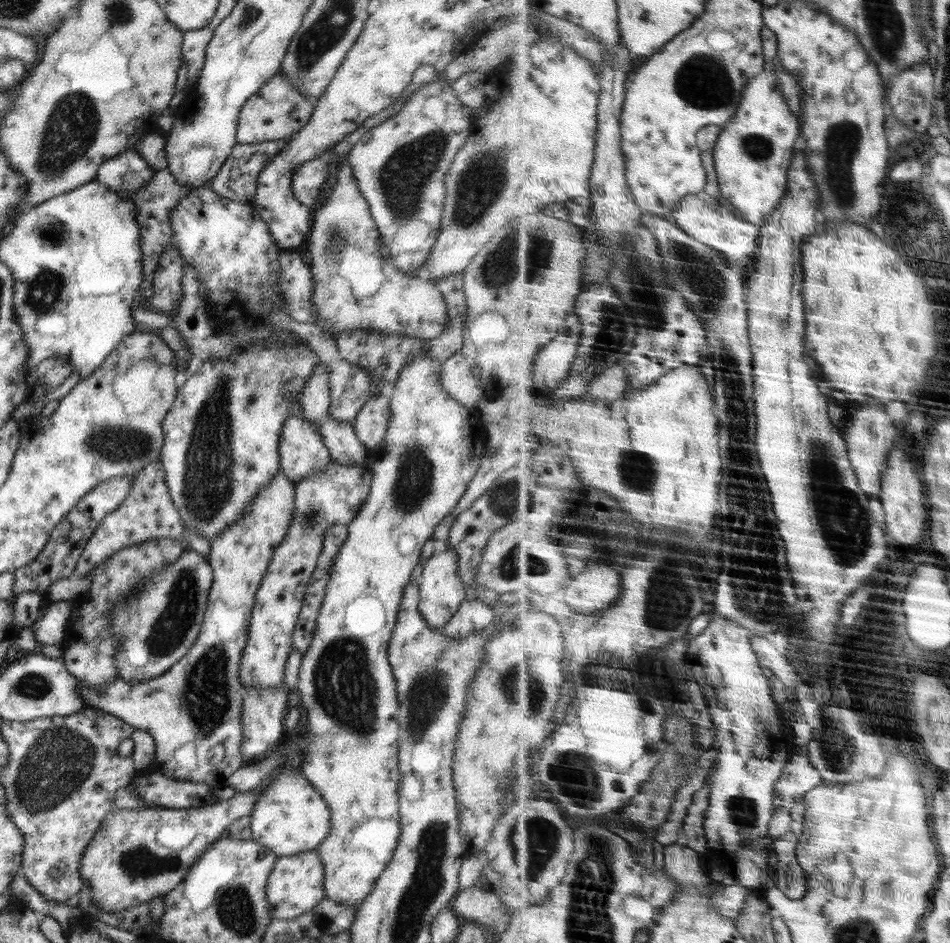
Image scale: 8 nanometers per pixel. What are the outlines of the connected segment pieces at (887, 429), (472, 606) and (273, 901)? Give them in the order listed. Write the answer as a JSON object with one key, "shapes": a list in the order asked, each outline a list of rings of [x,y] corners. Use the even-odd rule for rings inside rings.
{"shapes":[[[[872,402],[872,404],[862,404],[856,414],[852,416],[854,420],[848,426],[846,438],[848,438],[848,446],[851,454],[851,461],[855,466],[855,471],[860,474],[860,486],[876,498],[882,498],[883,473],[887,468],[891,452],[894,450],[894,442],[896,442],[896,426],[894,426],[894,418],[886,414],[886,406],[882,402]]],[[[477,598],[464,599],[454,616],[440,628],[441,633],[446,638],[462,638],[469,632],[490,628],[496,616],[496,608],[484,604]]],[[[317,851],[278,857],[268,875],[265,891],[271,918],[290,920],[310,912],[325,898],[324,869]]]]}

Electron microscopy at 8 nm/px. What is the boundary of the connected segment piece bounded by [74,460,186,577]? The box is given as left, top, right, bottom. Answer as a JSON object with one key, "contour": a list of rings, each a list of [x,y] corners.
{"contour":[[[159,460],[149,462],[134,474],[127,498],[116,507],[116,510],[103,518],[100,526],[97,526],[92,534],[92,538],[88,539],[74,569],[74,577],[89,576],[92,570],[96,570],[96,566],[104,564],[104,560],[108,562],[110,556],[120,554],[120,550],[124,550],[124,547],[160,537],[184,539],[185,526],[168,491],[165,470]]]}

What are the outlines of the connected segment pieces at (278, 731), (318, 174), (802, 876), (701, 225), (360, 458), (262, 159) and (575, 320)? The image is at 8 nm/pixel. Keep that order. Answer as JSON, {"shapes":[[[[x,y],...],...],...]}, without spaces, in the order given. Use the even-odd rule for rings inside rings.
{"shapes":[[[[244,689],[243,705],[241,712],[241,725],[243,732],[242,750],[245,754],[245,760],[264,754],[271,744],[281,741],[283,732],[283,722],[287,709],[290,706],[289,692],[282,690],[262,690]]],[[[313,158],[296,167],[291,176],[291,187],[296,200],[306,207],[315,208],[322,192],[322,185],[328,178],[328,159]]],[[[790,831],[777,839],[774,845],[779,854],[779,870],[775,887],[794,900],[802,900],[810,892],[808,890],[810,874],[800,864],[799,856],[796,854],[800,842],[801,838]]],[[[705,190],[683,198],[680,209],[674,211],[670,218],[685,231],[688,231],[688,234],[700,239],[700,242],[705,242],[716,250],[724,252],[732,262],[740,262],[740,266],[748,264],[748,258],[752,254],[756,254],[758,257],[758,250],[763,238],[762,227],[756,223],[742,220],[738,214],[734,214],[728,206],[720,204],[717,198]]],[[[330,417],[319,431],[333,462],[350,466],[368,464],[368,448],[356,436],[353,423]]],[[[274,140],[274,142],[260,142],[256,144],[237,143],[230,156],[220,167],[218,174],[210,180],[211,189],[222,198],[240,204],[252,204],[257,191],[258,177],[264,167],[280,152],[289,140]]],[[[572,311],[558,337],[547,344],[535,360],[537,392],[546,392],[559,387],[569,377],[572,363],[579,354],[583,342],[583,320]]]]}

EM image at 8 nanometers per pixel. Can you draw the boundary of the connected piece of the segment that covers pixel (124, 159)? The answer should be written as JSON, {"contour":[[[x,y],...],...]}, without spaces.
{"contour":[[[131,148],[100,164],[95,179],[111,191],[126,191],[132,194],[136,186],[126,179],[130,172],[138,174],[138,182],[142,184],[149,181],[156,171],[149,167],[143,156]]]}

